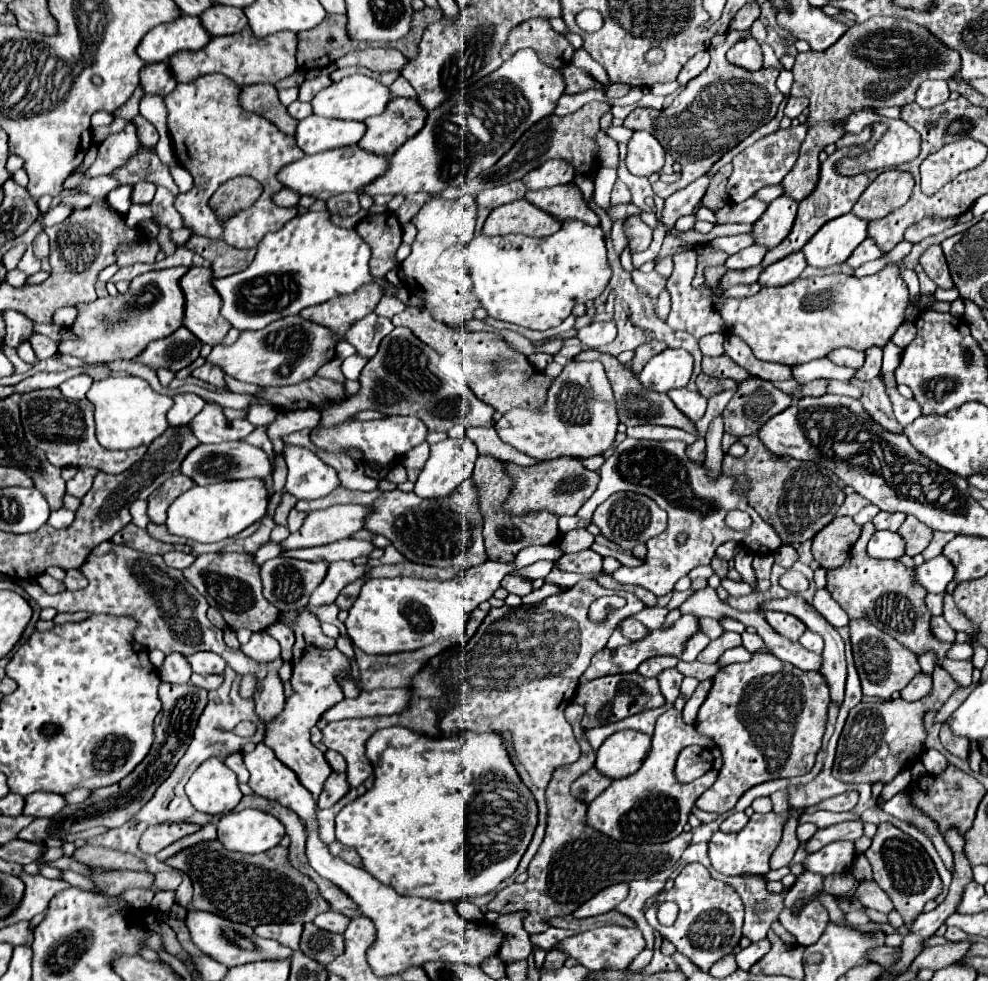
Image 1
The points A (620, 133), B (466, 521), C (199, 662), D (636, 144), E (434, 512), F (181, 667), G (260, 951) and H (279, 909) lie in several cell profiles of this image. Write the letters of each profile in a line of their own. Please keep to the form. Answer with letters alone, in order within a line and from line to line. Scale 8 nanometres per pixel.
A
B E
C
D
F
G
H

